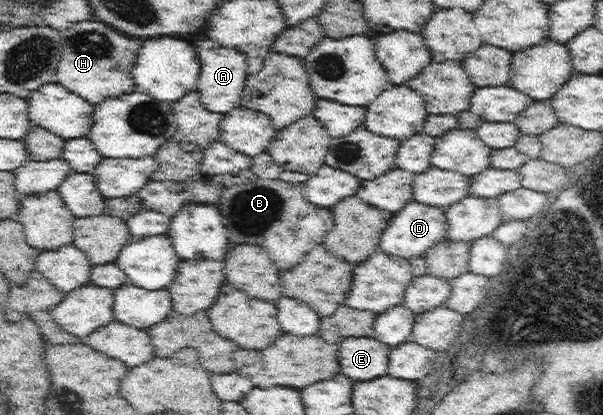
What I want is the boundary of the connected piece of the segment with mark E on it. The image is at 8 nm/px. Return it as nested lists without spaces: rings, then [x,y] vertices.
[[[374,337],[344,339],[341,345],[341,373],[354,382],[375,381],[388,375],[391,347]]]

